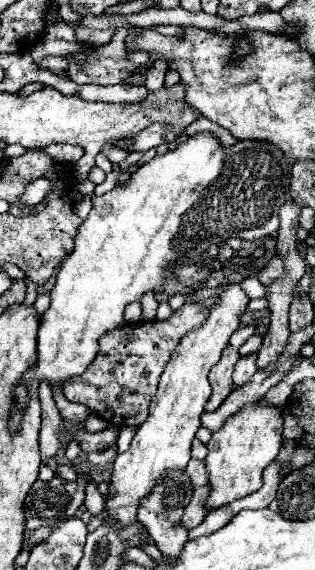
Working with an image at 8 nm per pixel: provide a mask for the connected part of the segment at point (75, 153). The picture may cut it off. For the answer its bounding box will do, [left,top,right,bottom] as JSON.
[44,144,84,163]

